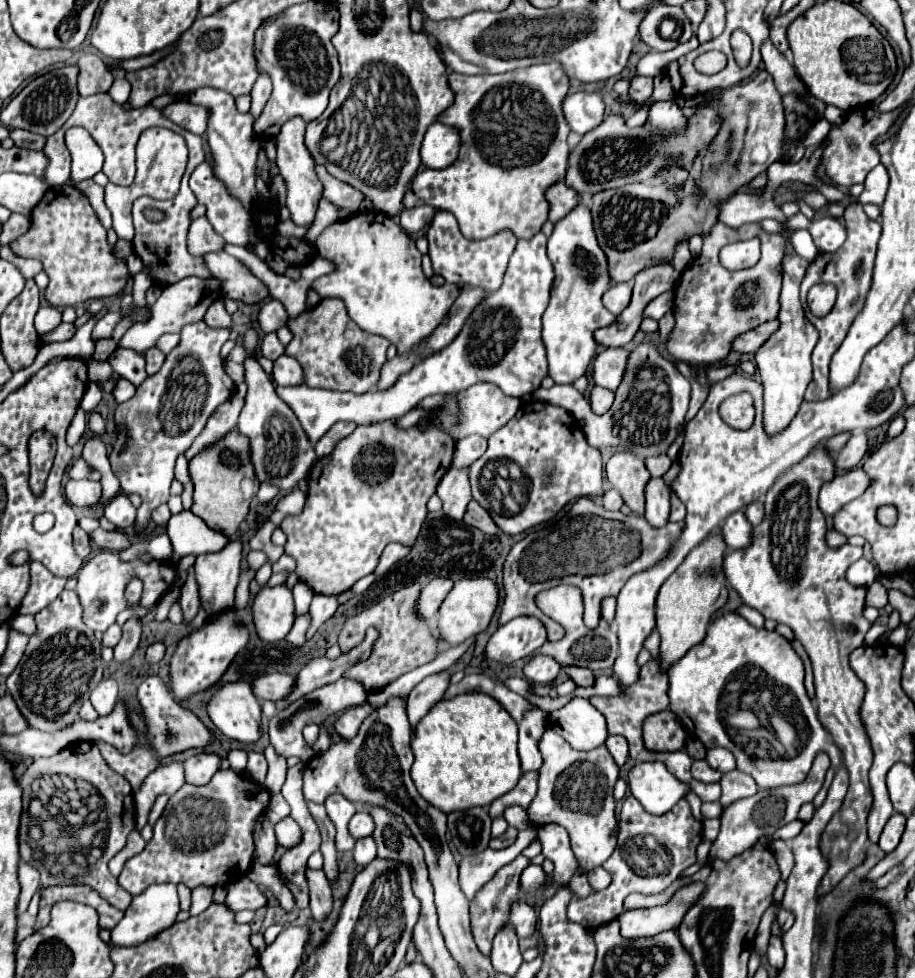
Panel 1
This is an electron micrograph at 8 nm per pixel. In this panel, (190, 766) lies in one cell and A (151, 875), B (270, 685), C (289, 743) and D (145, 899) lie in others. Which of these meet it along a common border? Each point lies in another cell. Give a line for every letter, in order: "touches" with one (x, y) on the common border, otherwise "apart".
A: touches (204, 783)
B: apart
C: apart
D: apart

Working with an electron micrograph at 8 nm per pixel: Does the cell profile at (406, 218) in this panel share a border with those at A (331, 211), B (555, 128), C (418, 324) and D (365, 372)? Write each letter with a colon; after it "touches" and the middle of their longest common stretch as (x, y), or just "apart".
A: apart
B: touches (421, 204)
C: touches (403, 228)
D: apart

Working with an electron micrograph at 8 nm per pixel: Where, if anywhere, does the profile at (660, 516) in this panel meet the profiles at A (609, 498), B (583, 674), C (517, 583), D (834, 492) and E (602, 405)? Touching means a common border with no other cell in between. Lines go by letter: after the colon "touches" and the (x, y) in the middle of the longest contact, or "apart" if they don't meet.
A: apart
B: apart
C: touches (653, 526)
D: apart
E: apart

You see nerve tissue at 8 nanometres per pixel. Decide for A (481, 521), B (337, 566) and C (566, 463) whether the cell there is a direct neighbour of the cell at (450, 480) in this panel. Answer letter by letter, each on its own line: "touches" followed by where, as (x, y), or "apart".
A: touches (466, 509)
B: touches (440, 479)
C: touches (469, 484)

